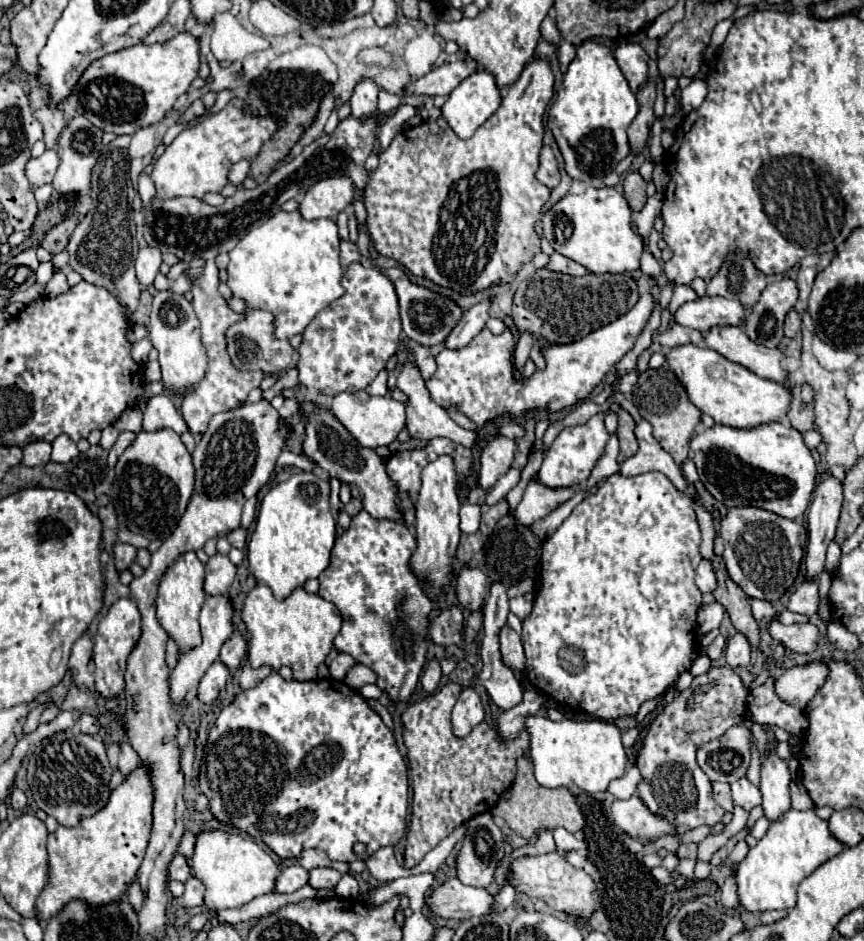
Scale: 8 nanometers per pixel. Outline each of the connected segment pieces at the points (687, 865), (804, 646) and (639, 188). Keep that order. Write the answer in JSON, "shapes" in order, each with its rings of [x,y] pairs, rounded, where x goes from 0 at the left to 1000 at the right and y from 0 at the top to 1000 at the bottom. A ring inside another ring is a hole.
{"shapes":[[[[787,913],[787,919],[782,923],[782,926],[787,926],[787,934],[780,938],[792,940],[794,934],[803,934],[803,919],[806,919],[806,913]]],[[[900,654],[887,662],[887,668],[894,679],[903,681],[921,694],[938,694],[947,685],[947,666],[940,662],[917,662],[907,664],[900,660]]],[[[727,184],[722,190],[722,209],[727,211],[731,224],[743,224],[748,216],[748,192],[741,184]]]]}

